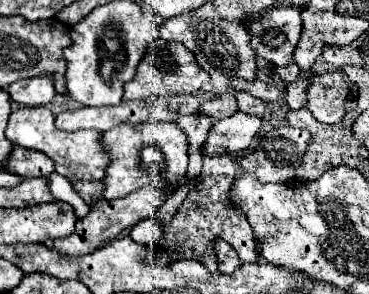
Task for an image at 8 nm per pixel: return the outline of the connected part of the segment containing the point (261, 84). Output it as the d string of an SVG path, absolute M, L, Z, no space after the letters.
M258 57L258 79L254 83L234 83L234 87L242 87L254 97L260 97L268 103L280 101L284 87L298 77L298 67L288 65L288 67L274 67L272 63L266 63L264 59Z

